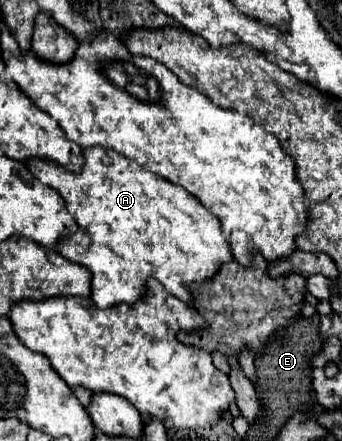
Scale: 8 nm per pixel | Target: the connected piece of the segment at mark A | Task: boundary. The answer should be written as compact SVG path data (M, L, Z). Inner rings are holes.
M84 149L82 153L86 153L86 165L78 169L78 173L66 173L66 169L50 165L50 161L30 161L28 169L34 177L64 197L68 213L78 223L78 231L74 237L62 241L58 253L78 265L84 265L92 273L90 297L96 307L110 309L120 303L134 305L146 295L148 279L160 281L170 295L194 305L194 293L188 289L188 283L210 281L224 263L234 259L232 247L222 233L220 219L210 209L202 207L202 203L184 187L158 177L158 173L144 169L134 159L112 153L112 149Z

